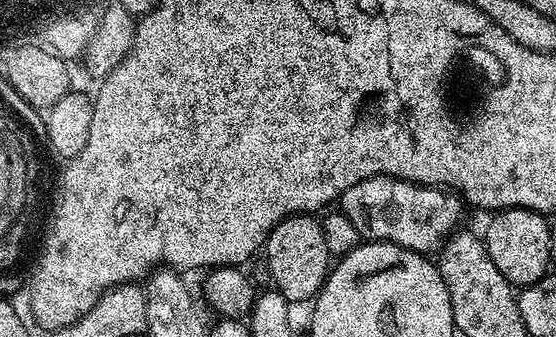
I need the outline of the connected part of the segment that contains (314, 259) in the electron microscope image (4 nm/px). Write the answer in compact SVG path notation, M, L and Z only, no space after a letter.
M313 214L291 217L269 237L269 242L263 249L264 255L269 255L272 287L293 306L303 303L304 300L312 301L325 287L325 277L331 271L329 238L326 229L321 229L317 219Z

